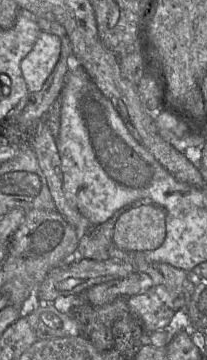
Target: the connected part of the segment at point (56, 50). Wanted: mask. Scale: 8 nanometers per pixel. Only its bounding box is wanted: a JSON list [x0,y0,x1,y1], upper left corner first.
[20,32,61,93]

